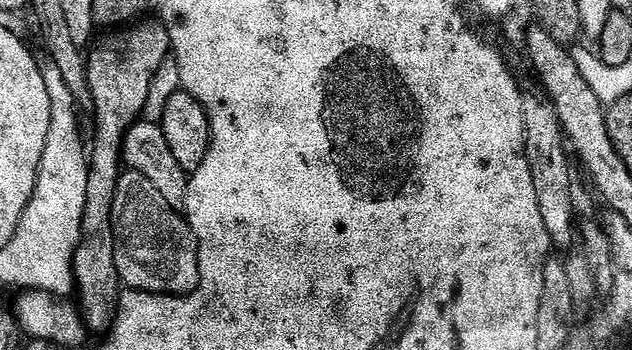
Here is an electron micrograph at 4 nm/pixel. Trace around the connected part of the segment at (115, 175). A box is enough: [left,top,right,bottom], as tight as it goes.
[75,19,173,331]

